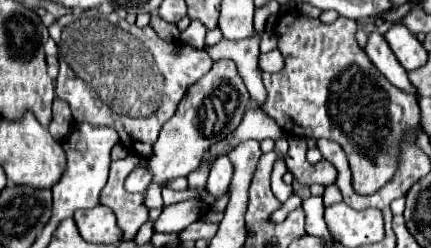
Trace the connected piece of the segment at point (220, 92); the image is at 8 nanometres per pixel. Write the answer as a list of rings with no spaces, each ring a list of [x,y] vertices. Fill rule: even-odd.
[[[214,61],[212,69],[196,81],[184,99],[180,101],[176,113],[160,131],[158,141],[152,145],[152,157],[148,159],[148,171],[152,173],[152,183],[144,191],[144,205],[148,209],[162,207],[162,187],[176,179],[178,175],[188,175],[200,165],[202,155],[208,151],[210,145],[222,141],[226,135],[230,135],[242,121],[246,105],[250,101],[248,89],[244,81],[240,79],[234,61]]]

